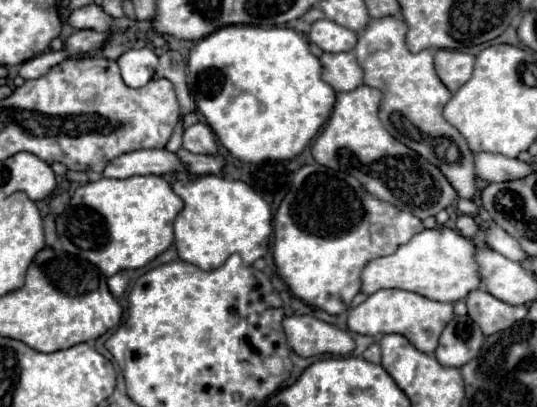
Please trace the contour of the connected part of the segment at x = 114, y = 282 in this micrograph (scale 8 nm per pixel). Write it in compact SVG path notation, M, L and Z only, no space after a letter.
M126 271L112 275L112 277L108 279L110 293L112 293L114 297L120 297L120 295L126 291L126 287L128 287L128 281L130 281L130 277L128 277L128 273L126 273Z

